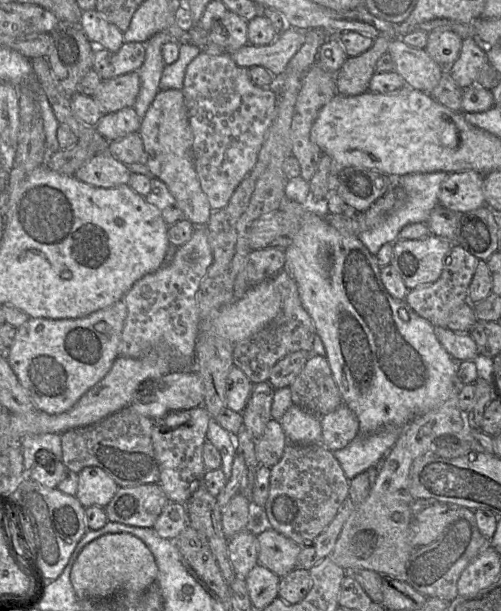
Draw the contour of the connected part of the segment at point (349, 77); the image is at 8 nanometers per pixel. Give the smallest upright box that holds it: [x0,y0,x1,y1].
[335,37,394,96]

